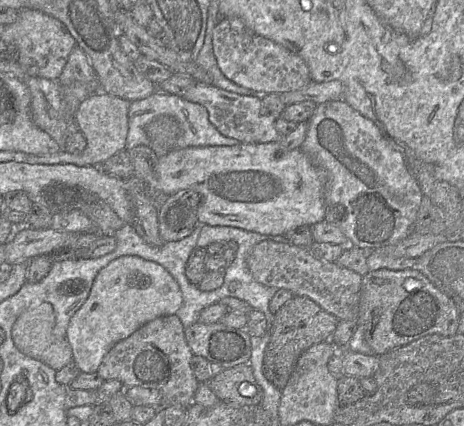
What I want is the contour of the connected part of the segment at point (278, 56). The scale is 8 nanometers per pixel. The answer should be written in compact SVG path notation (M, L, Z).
M221 16L213 30L212 41L214 55L223 74L256 94L296 91L313 82L307 64L299 55L255 34L237 17Z

